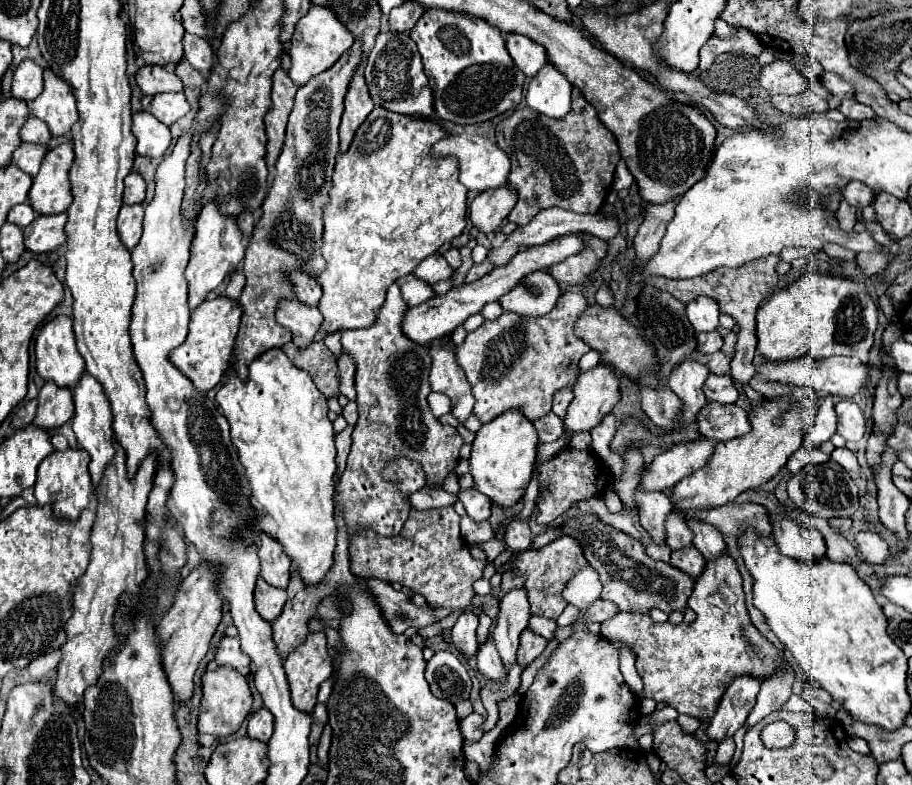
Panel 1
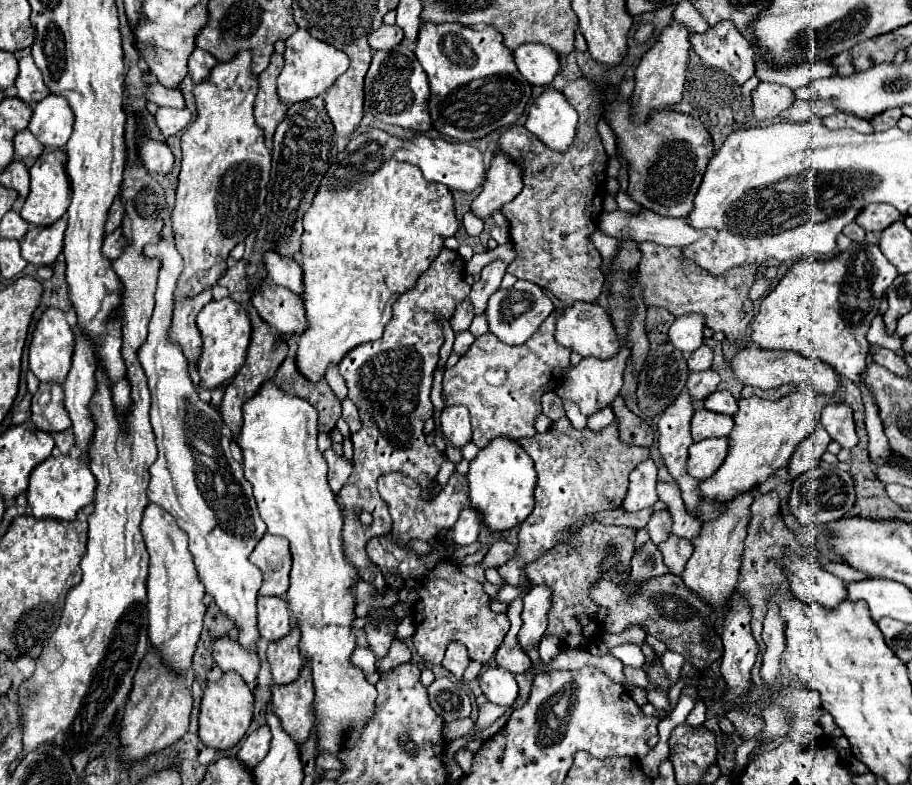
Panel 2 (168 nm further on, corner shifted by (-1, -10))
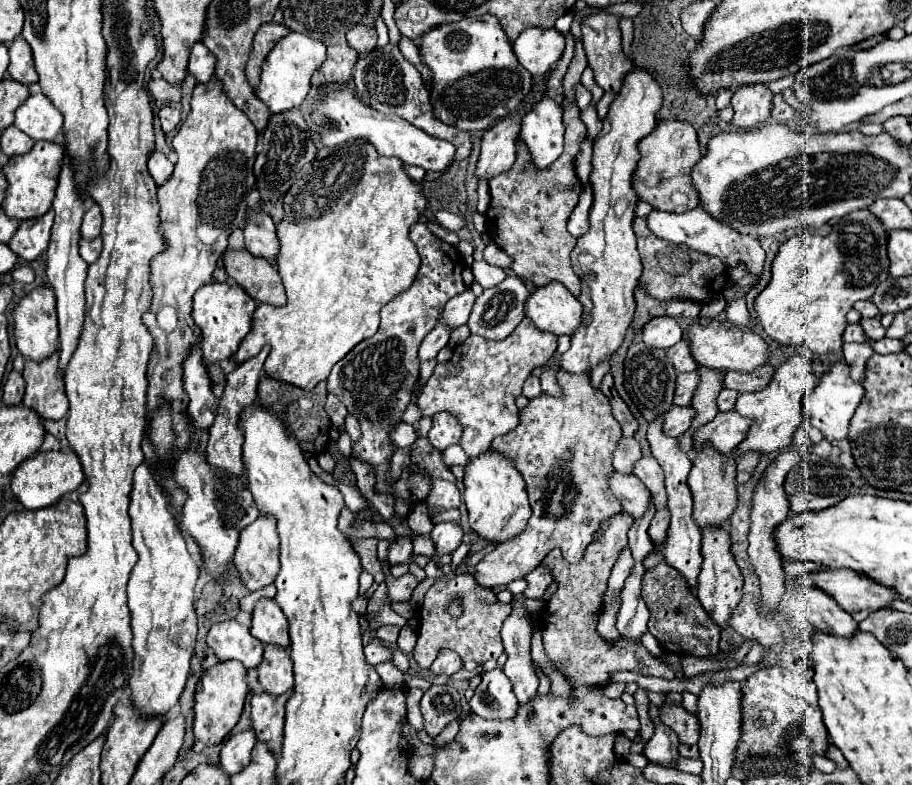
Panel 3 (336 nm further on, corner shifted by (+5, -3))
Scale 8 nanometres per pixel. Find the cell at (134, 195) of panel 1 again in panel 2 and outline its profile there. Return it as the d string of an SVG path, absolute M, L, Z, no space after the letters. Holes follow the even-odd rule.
M116 198L112 208L110 208L110 214L108 214L108 224L106 224L106 234L114 232L124 220L124 202L122 198Z

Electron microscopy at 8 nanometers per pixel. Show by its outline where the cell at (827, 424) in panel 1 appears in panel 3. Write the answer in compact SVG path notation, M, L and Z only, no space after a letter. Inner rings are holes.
M792 449L790 453L784 453L780 451L778 457L766 467L763 477L757 484L754 493L752 495L752 511L750 511L750 533L748 533L748 557L750 557L750 563L760 579L760 587L762 587L762 611L764 613L770 613L772 609L778 607L782 595L784 595L784 573L782 573L782 557L778 555L776 551L776 543L774 543L774 537L772 537L772 531L776 525L780 525L786 517L788 517L788 511L790 511L790 503L786 499L786 493L784 493L784 477L786 473L802 459L802 455Z

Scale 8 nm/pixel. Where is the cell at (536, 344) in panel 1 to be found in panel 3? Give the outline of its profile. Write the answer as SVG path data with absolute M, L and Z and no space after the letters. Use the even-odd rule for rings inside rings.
M524 317L522 323L504 341L486 341L480 335L470 335L454 349L448 363L436 363L432 377L426 381L416 399L422 415L432 411L448 411L462 423L460 447L472 459L490 449L490 441L518 425L516 397L522 393L522 383L534 367L546 363L556 351L556 337L538 331L534 323Z

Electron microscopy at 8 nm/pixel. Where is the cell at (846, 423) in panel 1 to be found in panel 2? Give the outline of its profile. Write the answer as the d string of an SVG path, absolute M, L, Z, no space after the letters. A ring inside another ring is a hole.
M830 404L822 410L822 424L842 448L854 448L858 444L858 436L854 430L852 408L846 404Z

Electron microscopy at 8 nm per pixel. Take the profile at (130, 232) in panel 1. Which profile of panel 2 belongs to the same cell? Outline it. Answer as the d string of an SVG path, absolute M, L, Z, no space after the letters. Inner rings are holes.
M116 228L112 234L108 234L104 238L104 246L102 246L102 252L106 258L110 260L116 260L120 254L124 254L124 248L128 246L128 242L122 238L122 230Z

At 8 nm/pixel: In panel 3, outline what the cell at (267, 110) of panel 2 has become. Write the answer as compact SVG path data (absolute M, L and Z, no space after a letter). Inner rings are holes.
M270 21L270 23L264 23L260 27L260 31L254 35L252 51L250 51L250 57L248 57L248 63L246 63L246 77L248 77L248 83L252 87L256 87L258 81L260 81L260 67L262 67L266 55L278 43L278 39L286 37L288 33L290 33L290 29L284 23Z

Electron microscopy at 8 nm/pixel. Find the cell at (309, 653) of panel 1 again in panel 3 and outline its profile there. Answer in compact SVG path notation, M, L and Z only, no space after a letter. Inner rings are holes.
M290 693L284 695L254 695L252 705L252 729L256 733L256 739L260 743L266 743L270 751L278 757L282 739L284 739L284 705L288 701Z

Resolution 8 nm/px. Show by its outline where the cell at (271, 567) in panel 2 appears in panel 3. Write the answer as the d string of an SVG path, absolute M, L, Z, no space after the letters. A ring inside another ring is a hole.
M260 515L254 523L250 523L250 527L244 527L234 553L234 565L248 591L258 591L274 583L280 571L280 559L278 559L278 533L272 515Z

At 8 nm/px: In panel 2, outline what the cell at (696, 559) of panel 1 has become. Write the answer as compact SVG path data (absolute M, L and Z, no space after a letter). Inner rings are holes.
M670 536L666 542L662 542L660 552L664 554L664 564L670 568L672 574L680 576L684 572L684 566L688 564L688 558L692 556L692 542L678 538L678 536Z

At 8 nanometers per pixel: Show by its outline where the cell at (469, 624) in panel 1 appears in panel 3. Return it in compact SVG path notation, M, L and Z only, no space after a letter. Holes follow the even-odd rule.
M440 651L438 659L430 667L434 675L448 675L448 677L460 669L462 669L462 659L454 651Z

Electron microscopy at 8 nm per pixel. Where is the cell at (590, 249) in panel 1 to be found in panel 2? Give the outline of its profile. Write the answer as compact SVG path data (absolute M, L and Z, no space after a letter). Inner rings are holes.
M578 78L564 88L564 94L578 112L576 138L564 154L548 150L544 142L520 124L514 124L500 134L498 150L522 168L524 180L518 198L506 204L502 212L510 220L510 236L518 254L508 272L538 284L552 292L562 304L570 306L572 302L596 302L604 286L600 252L590 236L596 232L598 218L604 212L608 156L596 130L602 114L602 96L594 90L594 84L586 78ZM542 182L550 182L548 188Z

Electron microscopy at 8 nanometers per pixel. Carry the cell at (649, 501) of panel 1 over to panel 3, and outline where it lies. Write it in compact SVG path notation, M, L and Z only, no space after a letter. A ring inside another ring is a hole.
M622 437L618 441L618 447L614 449L612 455L612 465L614 469L622 471L622 473L632 473L632 465L642 457L640 445L634 437Z

